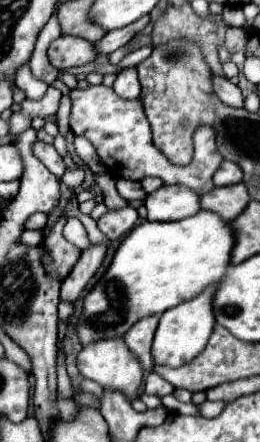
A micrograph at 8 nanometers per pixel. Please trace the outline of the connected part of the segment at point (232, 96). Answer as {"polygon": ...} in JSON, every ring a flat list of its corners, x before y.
{"polygon":[[214,76,214,90,216,90,216,96,232,106,232,108,244,108,244,96,240,92,238,86,234,86,228,78,220,78,220,76]]}

